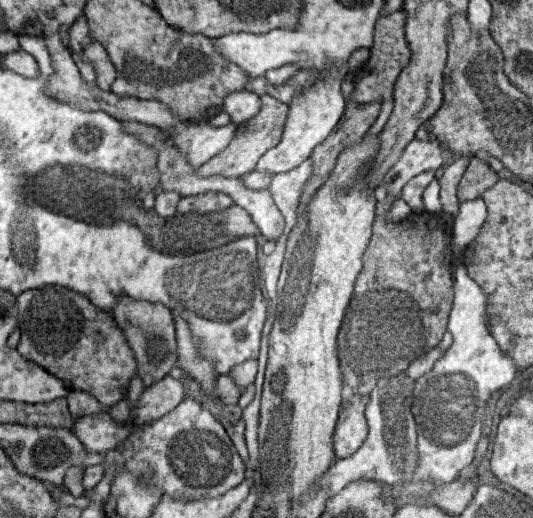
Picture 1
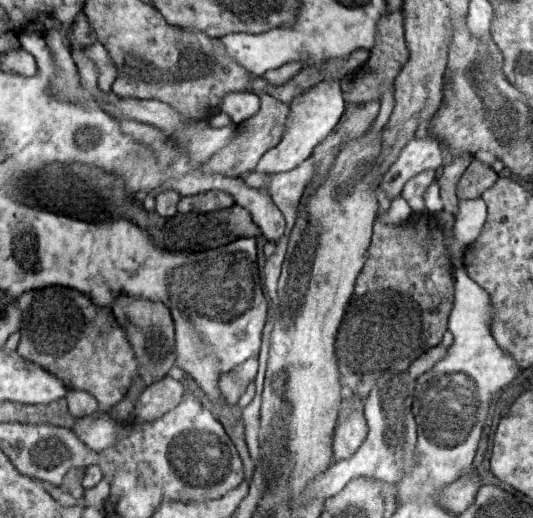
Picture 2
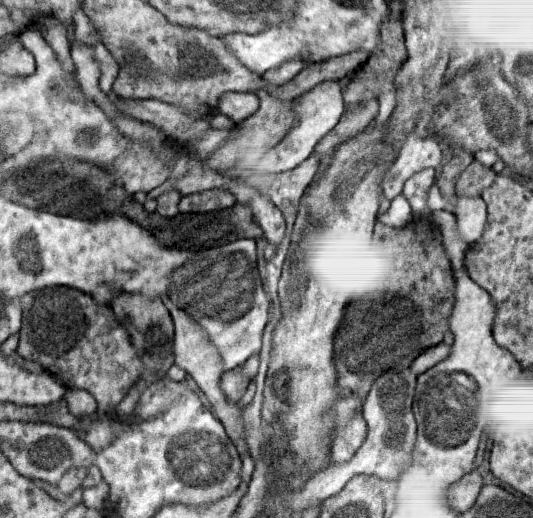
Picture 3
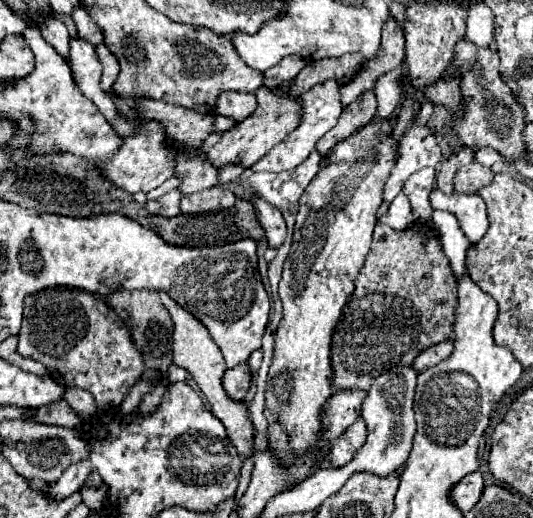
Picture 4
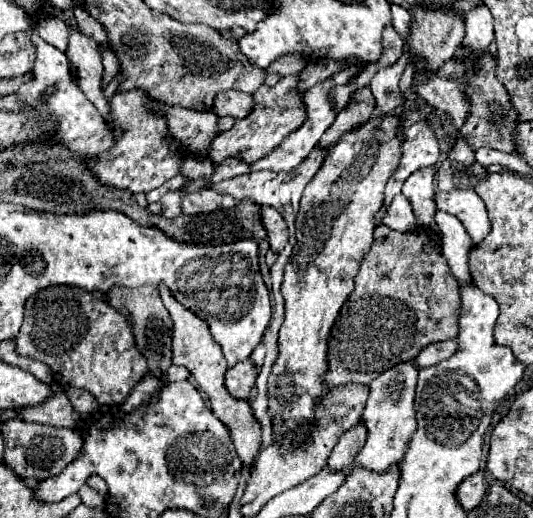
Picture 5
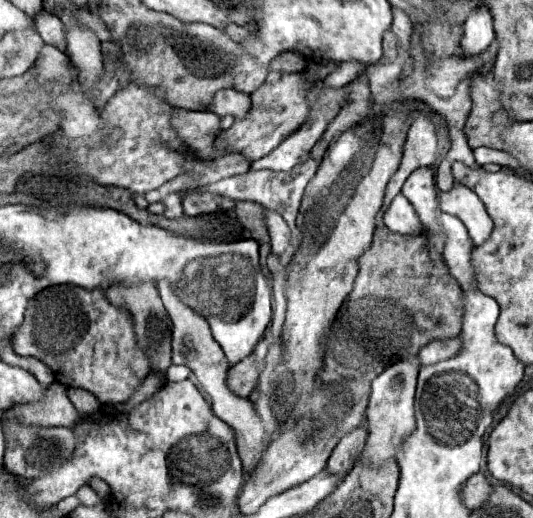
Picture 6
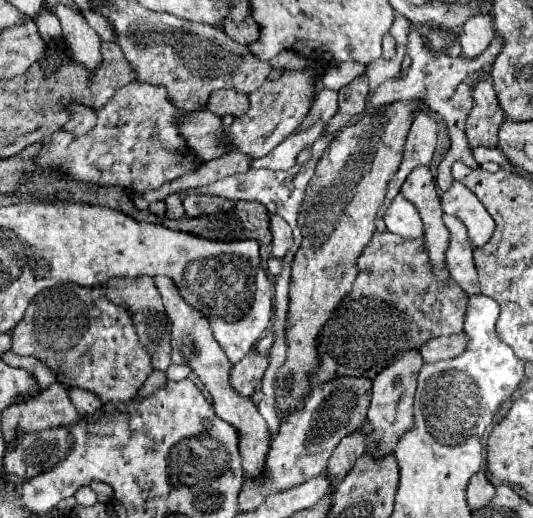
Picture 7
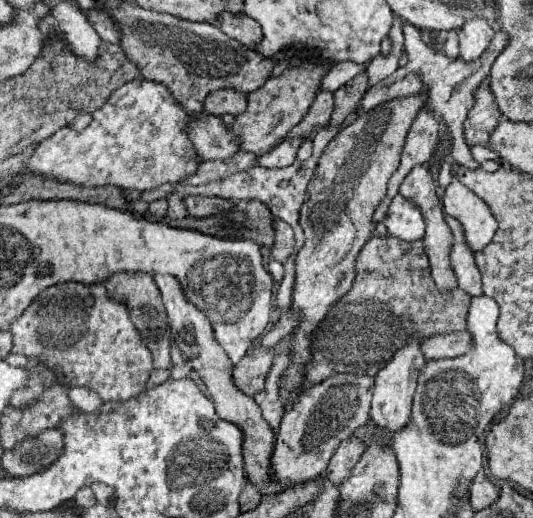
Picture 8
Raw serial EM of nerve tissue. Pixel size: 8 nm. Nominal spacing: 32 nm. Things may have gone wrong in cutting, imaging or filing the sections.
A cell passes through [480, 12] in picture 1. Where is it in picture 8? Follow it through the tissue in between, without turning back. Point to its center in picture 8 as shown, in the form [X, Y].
[474, 39]

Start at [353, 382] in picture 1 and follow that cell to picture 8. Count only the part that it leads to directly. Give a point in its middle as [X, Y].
[394, 296]

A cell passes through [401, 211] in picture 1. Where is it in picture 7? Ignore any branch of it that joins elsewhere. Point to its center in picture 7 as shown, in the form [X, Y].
[399, 219]

